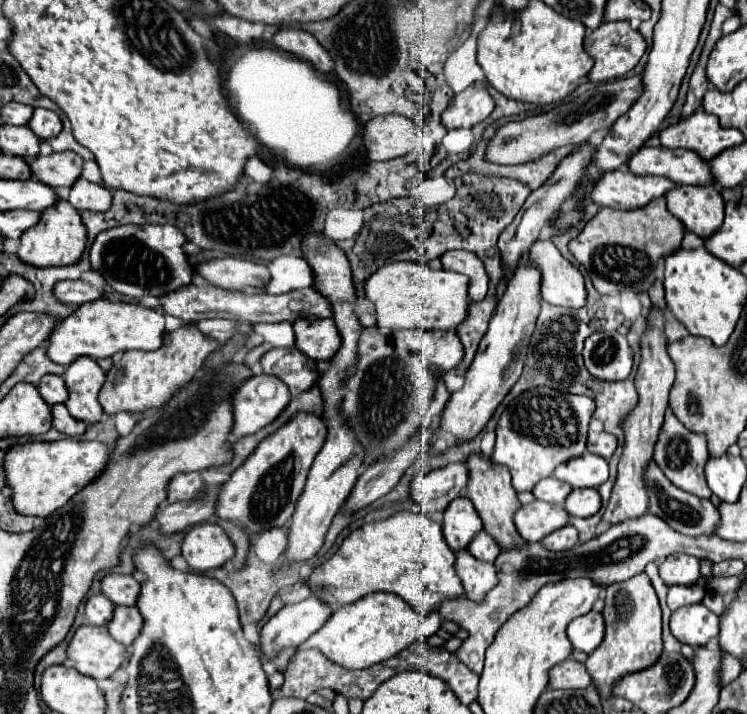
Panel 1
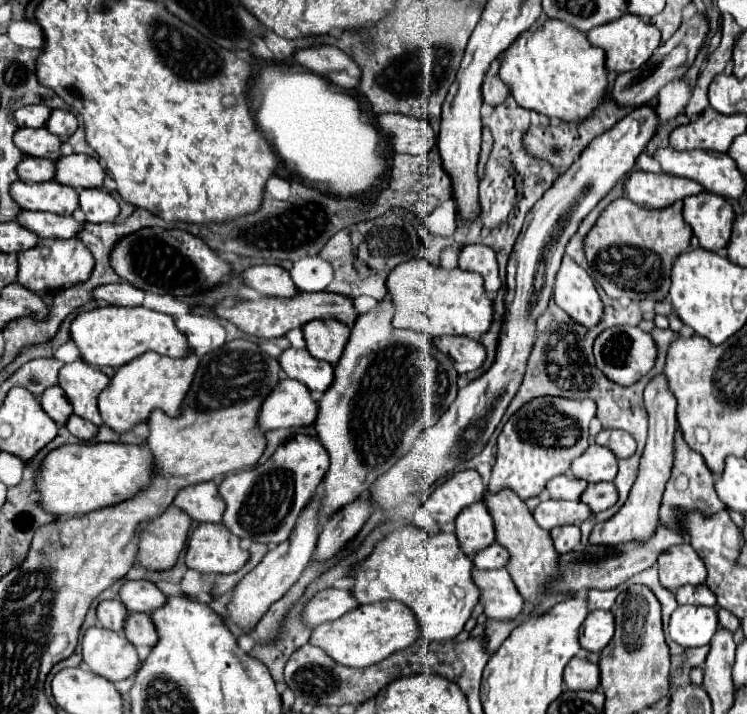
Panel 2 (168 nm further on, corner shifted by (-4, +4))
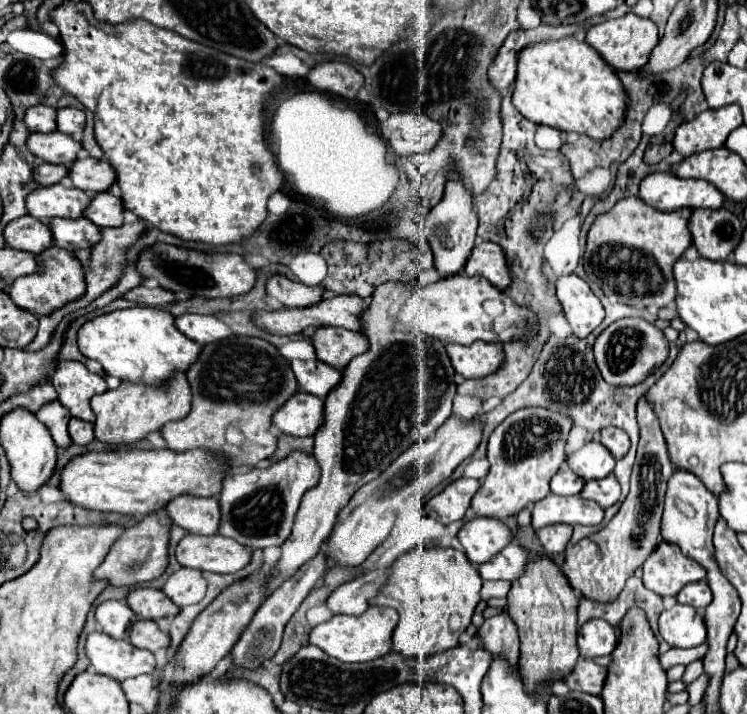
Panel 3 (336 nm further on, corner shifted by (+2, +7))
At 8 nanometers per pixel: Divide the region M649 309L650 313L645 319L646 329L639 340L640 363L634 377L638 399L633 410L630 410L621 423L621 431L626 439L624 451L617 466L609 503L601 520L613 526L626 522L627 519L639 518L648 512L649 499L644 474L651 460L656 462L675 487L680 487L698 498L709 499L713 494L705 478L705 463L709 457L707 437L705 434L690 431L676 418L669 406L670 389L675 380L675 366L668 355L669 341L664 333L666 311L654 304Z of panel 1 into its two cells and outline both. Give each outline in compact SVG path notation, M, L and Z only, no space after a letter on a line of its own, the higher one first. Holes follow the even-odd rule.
M652 304L650 313L646 317L646 329L640 336L640 363L634 385L638 395L637 403L633 410L625 416L621 423L621 431L624 433L624 451L617 466L617 475L609 503L605 507L602 522L616 523L626 522L627 519L639 518L648 512L649 499L645 489L645 468L648 462L653 460L653 449L658 440L659 431L664 423L665 411L669 406L670 389L675 380L675 366L668 355L668 337L664 333L666 327L666 311L658 305Z
M670 406L665 411L664 423L658 434L658 440L653 449L653 460L662 469L666 478L684 491L698 496L698 498L709 499L713 494L710 491L705 478L705 463L709 457L707 437L690 431L682 422L676 418Z

